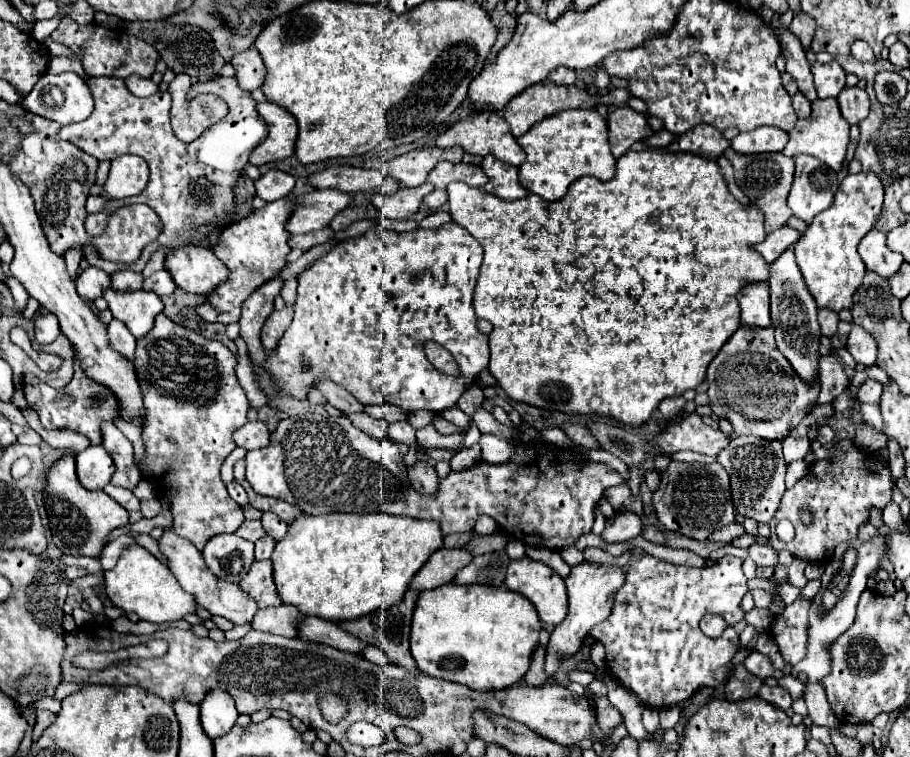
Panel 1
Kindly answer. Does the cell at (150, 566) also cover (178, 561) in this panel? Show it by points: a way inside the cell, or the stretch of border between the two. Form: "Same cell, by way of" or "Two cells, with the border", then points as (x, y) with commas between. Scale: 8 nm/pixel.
Two cells, with the border (166, 562), (171, 573), (175, 575), (177, 581), (181, 584), (181, 587), (187, 593), (191, 593), (198, 604)

